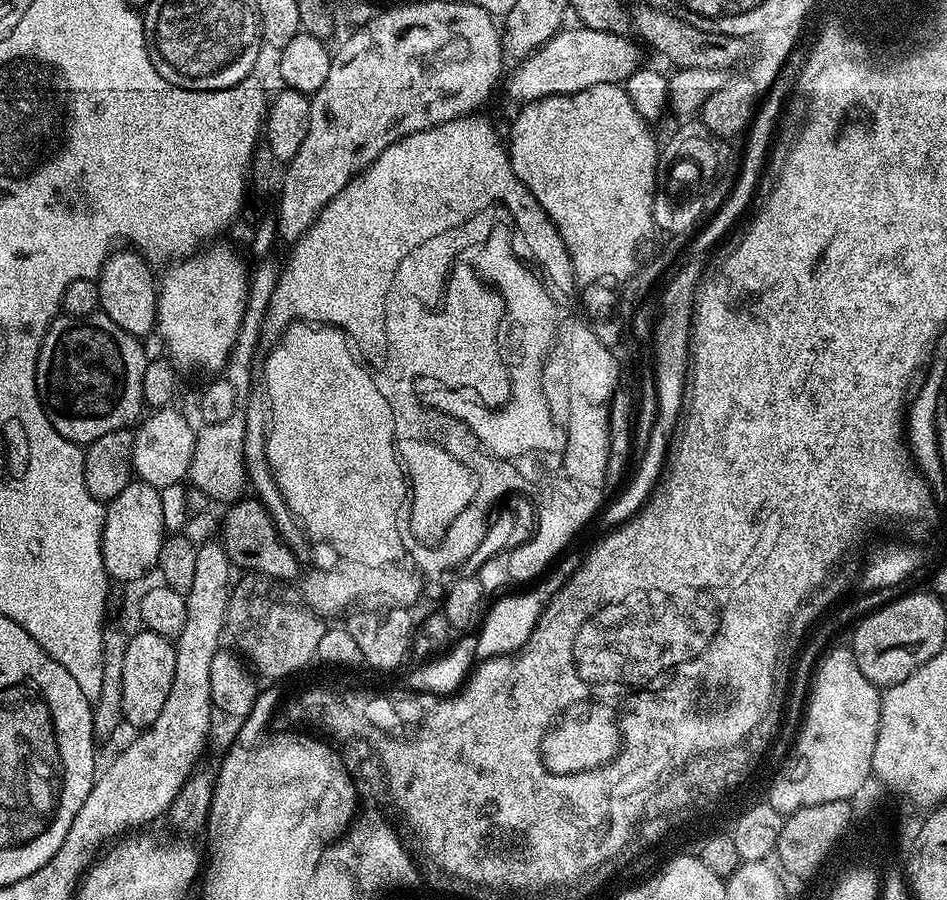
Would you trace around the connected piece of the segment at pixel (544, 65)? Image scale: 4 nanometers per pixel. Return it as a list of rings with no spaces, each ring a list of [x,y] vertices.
[[[583,26],[575,27],[565,27],[557,32],[531,56],[511,69],[508,92],[514,99],[531,102],[547,96],[568,96],[572,92],[581,92],[599,84],[620,84],[641,67],[641,45],[635,39]]]

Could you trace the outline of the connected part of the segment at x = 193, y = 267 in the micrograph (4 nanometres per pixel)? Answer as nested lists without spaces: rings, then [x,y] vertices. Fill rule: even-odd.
[[[216,242],[205,247],[195,256],[175,261],[163,269],[164,277],[161,275],[158,280],[156,328],[158,336],[160,332],[159,339],[166,345],[167,359],[181,373],[188,371],[223,373],[232,348],[239,338],[239,328],[242,326],[243,314],[247,308],[250,268],[248,264],[244,265],[243,258],[230,245],[220,243]]]

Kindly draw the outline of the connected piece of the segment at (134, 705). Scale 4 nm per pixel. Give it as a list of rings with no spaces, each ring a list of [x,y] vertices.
[[[147,630],[132,632],[128,637],[125,661],[122,667],[121,710],[123,719],[137,730],[148,728],[162,714],[166,698],[170,698],[170,685],[174,682],[176,646],[169,637]]]

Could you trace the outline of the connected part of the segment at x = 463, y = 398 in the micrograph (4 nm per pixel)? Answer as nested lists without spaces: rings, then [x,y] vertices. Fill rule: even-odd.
[[[516,360],[513,361],[513,393],[508,408],[503,412],[490,413],[481,408],[471,394],[449,391],[441,384],[420,384],[420,396],[428,400],[428,404],[436,404],[436,408],[448,408],[448,412],[456,412],[456,416],[464,416],[480,436],[484,436],[484,444],[488,448],[496,448],[500,456],[516,456],[516,452],[528,452],[528,448],[540,448],[540,452],[564,452],[566,438],[563,429],[556,424],[551,416],[550,406],[547,405],[543,393],[543,366],[545,360]]]

